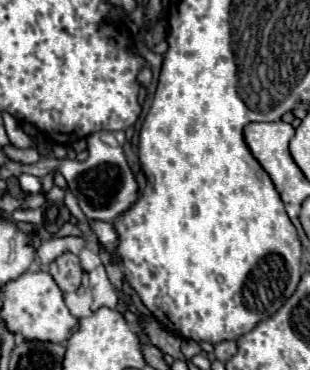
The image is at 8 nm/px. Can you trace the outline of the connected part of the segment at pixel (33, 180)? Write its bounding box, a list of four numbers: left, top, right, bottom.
[20,175,42,195]

